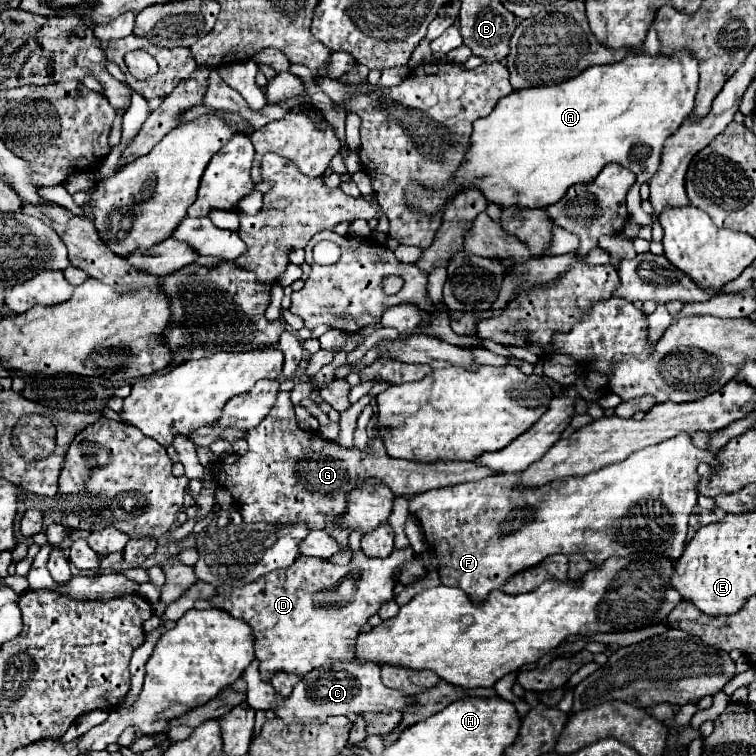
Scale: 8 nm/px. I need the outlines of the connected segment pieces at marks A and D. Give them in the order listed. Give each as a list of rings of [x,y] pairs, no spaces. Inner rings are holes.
[[[688,47],[678,49],[672,55],[648,55],[642,51],[628,51],[620,63],[592,65],[578,77],[568,79],[560,85],[514,91],[498,101],[488,117],[474,121],[472,147],[466,155],[466,161],[460,165],[456,191],[468,185],[478,185],[478,189],[486,193],[486,199],[500,207],[548,207],[560,201],[570,185],[592,181],[604,165],[618,163],[638,177],[626,196],[630,218],[636,224],[652,225],[652,217],[645,214],[641,207],[640,183],[648,181],[658,171],[664,141],[674,135],[678,127],[692,115],[696,91],[698,59]]]
[[[412,547],[394,549],[390,557],[366,557],[362,551],[354,551],[348,565],[330,565],[314,557],[298,557],[288,569],[278,569],[252,581],[244,587],[218,587],[218,595],[212,605],[224,609],[236,619],[246,621],[254,633],[254,651],[260,659],[260,675],[264,681],[276,671],[286,671],[304,677],[306,673],[330,665],[334,661],[356,659],[356,639],[360,627],[368,617],[376,615],[382,603],[394,599],[396,571],[404,563],[416,557]],[[344,581],[354,585],[350,601],[338,603],[332,595]],[[320,593],[330,593],[326,603],[320,603]]]

